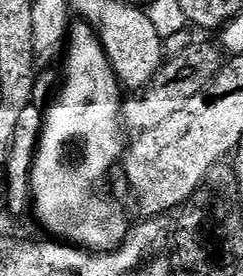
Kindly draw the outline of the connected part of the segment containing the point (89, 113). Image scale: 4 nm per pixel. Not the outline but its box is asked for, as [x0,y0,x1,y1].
[29,22,131,253]

